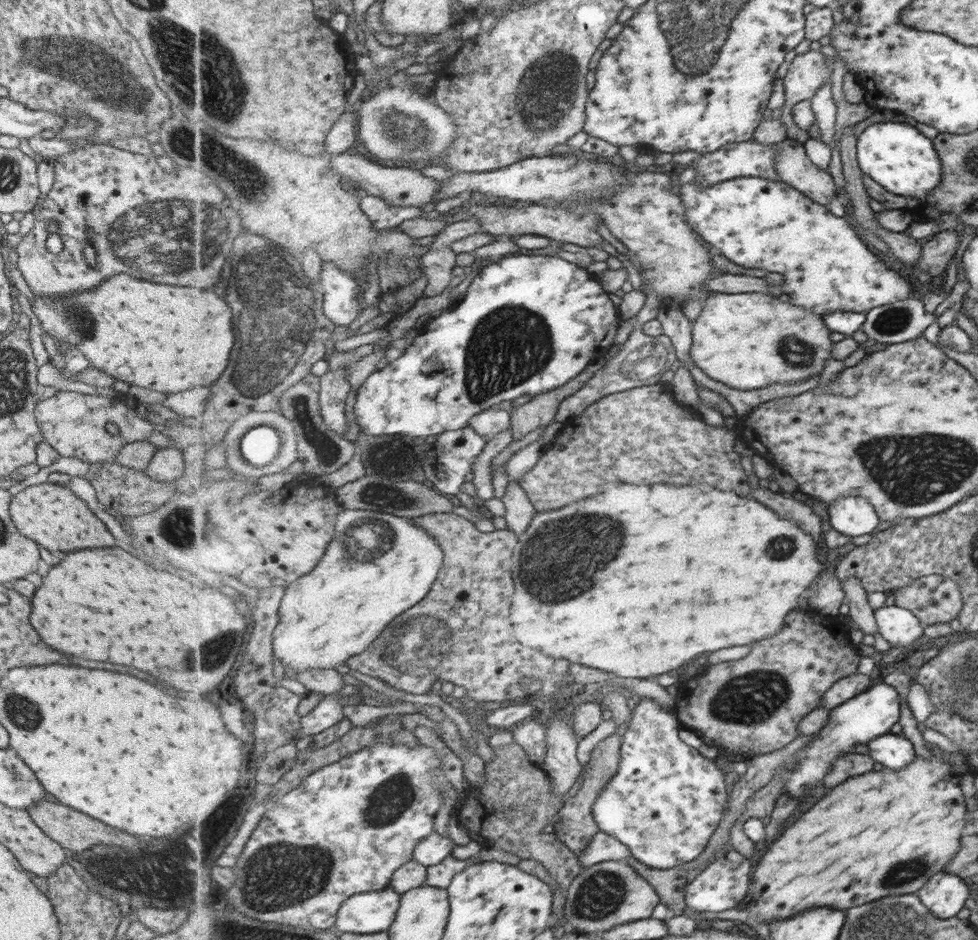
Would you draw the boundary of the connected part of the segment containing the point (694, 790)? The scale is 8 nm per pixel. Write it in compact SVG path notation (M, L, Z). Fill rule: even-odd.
M652 698L641 699L637 706L633 706L633 716L631 724L628 726L624 734L624 741L621 747L621 762L617 774L611 778L607 786L594 804L594 815L600 830L604 833L612 834L617 837L623 844L626 844L632 852L632 856L641 864L649 866L649 868L669 870L677 868L681 864L698 862L702 859L704 852L708 848L708 844L712 840L712 836L716 834L716 830L720 826L720 822L724 819L725 809L727 806L727 798L731 795L731 780L728 775L723 773L717 767L714 759L705 758L699 753L699 750L693 746L689 746L684 740L681 740L680 732L684 725L678 719L678 714L668 711L664 706Z

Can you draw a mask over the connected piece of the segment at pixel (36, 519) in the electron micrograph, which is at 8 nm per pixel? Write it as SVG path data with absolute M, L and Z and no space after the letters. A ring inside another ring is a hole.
M40 483L13 491L9 502L9 516L21 536L31 538L47 550L79 550L113 546L111 534L91 513L81 499L75 497L68 486Z

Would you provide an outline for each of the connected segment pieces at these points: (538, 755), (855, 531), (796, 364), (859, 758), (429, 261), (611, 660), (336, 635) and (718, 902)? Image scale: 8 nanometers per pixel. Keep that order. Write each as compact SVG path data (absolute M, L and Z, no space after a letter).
M526 720L523 726L518 724L510 729L515 743L525 749L530 759L539 766L543 766L547 756L546 733L543 724L537 724L531 720Z
M850 496L829 504L829 525L847 536L861 536L873 532L879 522L871 503L863 497Z
M713 292L705 300L702 312L694 320L690 353L696 366L714 381L732 389L759 390L775 382L791 385L821 374L825 370L827 360L832 357L835 345L831 341L831 332L821 315L813 314L802 306L794 306L789 301L781 302L765 292Z
M854 752L844 754L834 762L834 766L823 781L823 785L829 789L839 786L841 782L845 782L849 778L871 771L873 764L875 761L868 754L863 755Z
M471 217L445 226L442 232L435 235L435 240L429 246L429 253L420 259L421 272L428 278L425 297L437 296L447 290L447 286L451 287L453 266L458 265L458 255L451 249L451 244L481 232L483 230L480 220Z
M607 484L607 488L602 493L591 498L577 500L563 508L539 512L528 531L521 534L518 540L514 573L519 582L517 596L515 596L515 604L519 606L519 610L513 610L515 612L513 618L521 616L521 622L527 622L527 630L521 632L523 642L527 646L541 648L543 652L549 652L553 656L567 658L575 664L585 664L585 666L601 668L606 672L615 672L613 675L623 678L655 679L659 674L665 674L671 670L679 671L679 668L685 666L689 660L705 652L715 652L715 650L729 648L729 646L747 646L755 642L755 638L763 640L763 638L780 634L785 626L785 620L788 619L788 614L797 610L799 598L807 595L811 585L822 572L826 571L828 565L821 563L821 544L817 543L818 540L815 540L812 534L807 534L794 520L784 519L757 500L743 498L733 492L721 492L709 484L697 484L697 486Z
M344 510L336 522L336 536L329 543L326 553L319 561L319 564L307 574L304 574L299 580L295 581L286 588L285 597L282 599L281 608L278 612L280 622L274 630L274 657L287 668L292 668L293 674L309 670L310 668L337 668L339 664L347 664L349 659L357 655L361 655L367 651L375 640L380 638L380 634L393 623L401 614L408 612L409 609L415 607L417 603L421 603L432 591L433 584L437 582L440 575L445 553L440 544L431 536L420 524L415 524L412 519L406 517L395 516L394 514L385 514L384 512L373 512L372 510Z
M734 849L729 850L725 856L721 856L711 863L707 870L703 870L686 888L687 908L696 912L723 912L723 910L735 908L741 900L745 900L749 892L752 872L751 860L747 860L747 857Z

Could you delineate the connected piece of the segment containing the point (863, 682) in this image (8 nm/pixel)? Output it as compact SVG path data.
M860 673L846 676L838 680L824 694L819 708L825 710L833 710L840 704L855 698L857 694L865 692L869 688L869 675L861 675Z

